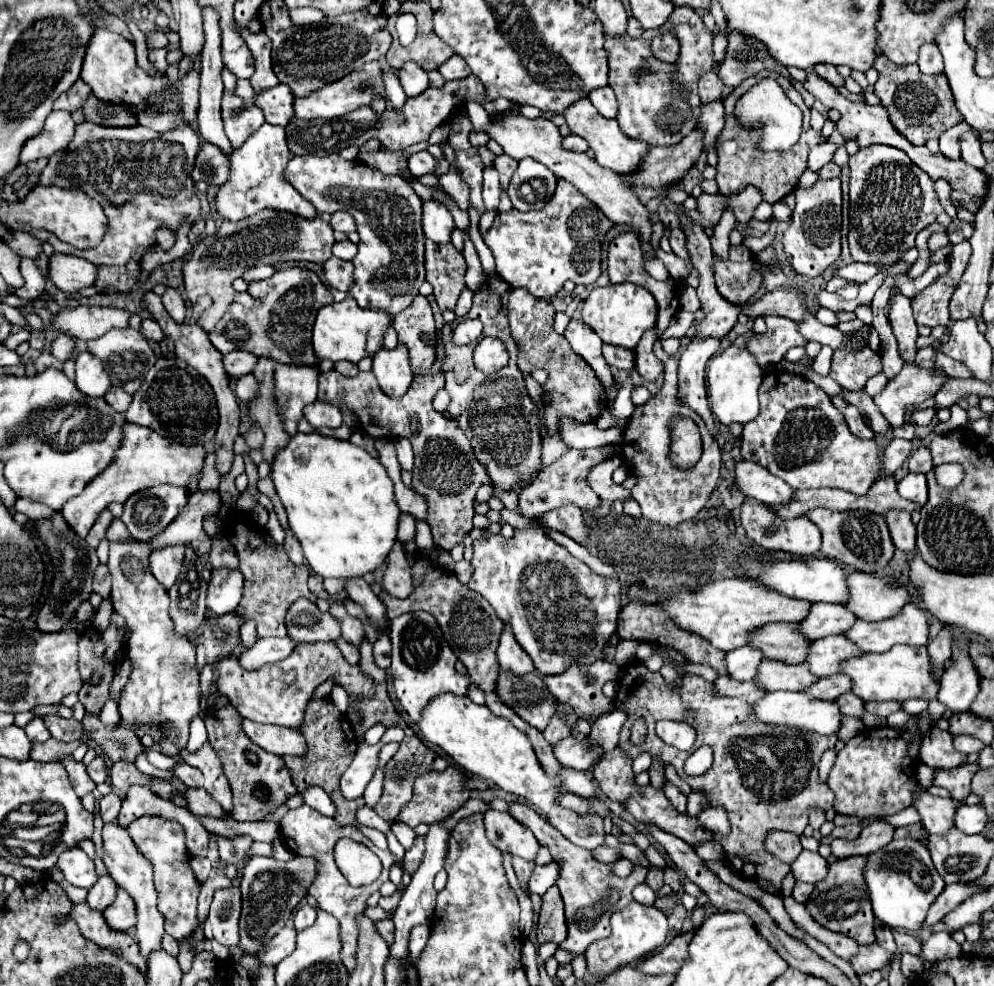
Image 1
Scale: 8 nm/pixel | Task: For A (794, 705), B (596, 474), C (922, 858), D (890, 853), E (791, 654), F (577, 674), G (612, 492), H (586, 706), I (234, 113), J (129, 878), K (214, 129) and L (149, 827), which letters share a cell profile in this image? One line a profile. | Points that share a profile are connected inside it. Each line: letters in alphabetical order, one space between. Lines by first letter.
A
B G
C D
E
F H
I
J
K
L

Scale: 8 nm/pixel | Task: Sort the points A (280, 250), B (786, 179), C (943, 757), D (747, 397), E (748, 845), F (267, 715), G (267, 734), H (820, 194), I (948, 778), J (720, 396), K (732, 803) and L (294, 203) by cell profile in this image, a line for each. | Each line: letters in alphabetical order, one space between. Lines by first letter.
A
B
C
D J
E K
F
G
H
I
L

